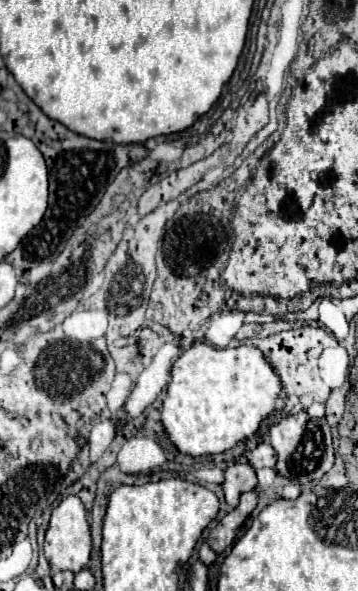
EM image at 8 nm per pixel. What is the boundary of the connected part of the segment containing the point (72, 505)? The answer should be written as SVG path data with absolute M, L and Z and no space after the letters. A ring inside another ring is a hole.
M66 496L62 502L52 510L46 540L44 540L44 554L52 566L52 570L82 570L90 560L90 526L86 522L86 508L78 496Z

